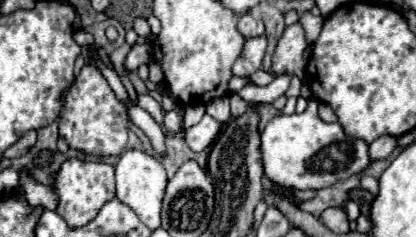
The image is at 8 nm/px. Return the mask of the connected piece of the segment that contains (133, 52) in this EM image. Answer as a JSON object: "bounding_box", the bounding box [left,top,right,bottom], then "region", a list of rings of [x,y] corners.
{"bounding_box":[126,43,152,71],"region":[[[144,43],[144,45],[134,45],[126,57],[126,69],[128,71],[136,71],[138,65],[142,63],[150,63],[152,61],[152,55],[150,55],[150,45]]]}

